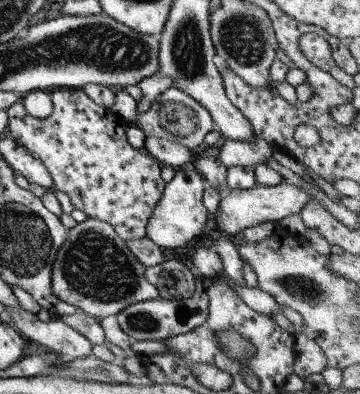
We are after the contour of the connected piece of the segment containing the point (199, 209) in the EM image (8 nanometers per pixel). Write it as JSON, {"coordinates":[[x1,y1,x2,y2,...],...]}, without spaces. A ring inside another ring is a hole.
{"coordinates":[[191,162,183,164,174,172,164,189,157,204,153,207,145,227,146,237,159,248,181,248,191,238,199,236,207,222,206,208,202,206,202,188,205,184,202,176,195,170]]}

